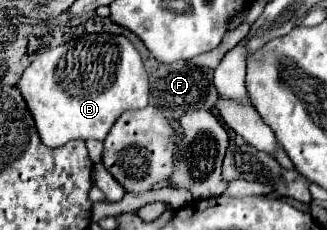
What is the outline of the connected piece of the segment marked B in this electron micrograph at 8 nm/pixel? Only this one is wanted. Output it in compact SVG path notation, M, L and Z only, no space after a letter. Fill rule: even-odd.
M91 33L37 55L17 89L29 105L43 145L61 147L73 139L103 141L123 111L147 105L149 77L139 51L127 37Z

